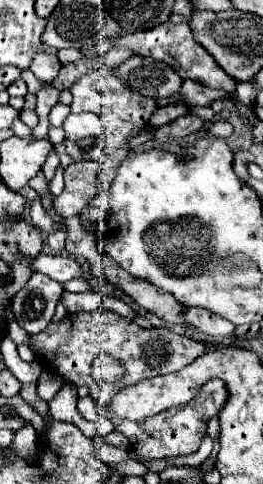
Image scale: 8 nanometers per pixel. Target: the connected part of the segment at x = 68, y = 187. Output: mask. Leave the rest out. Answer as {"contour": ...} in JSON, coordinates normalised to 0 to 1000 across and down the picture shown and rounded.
{"contour":[[[361,333],[270,337],[247,349],[247,390],[202,415],[202,428],[224,444],[278,448],[316,428],[346,424],[346,415],[369,407],[369,357],[376,337]]]}

